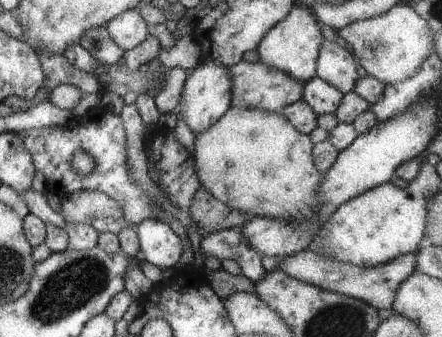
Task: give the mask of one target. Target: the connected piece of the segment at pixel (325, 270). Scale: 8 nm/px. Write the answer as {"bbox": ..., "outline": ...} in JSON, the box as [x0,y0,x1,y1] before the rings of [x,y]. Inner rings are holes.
{"bbox":[279,249,418,311],"outline":[[[306,249],[292,256],[285,257],[279,265],[279,270],[286,272],[288,276],[294,276],[296,280],[314,284],[318,288],[324,288],[330,290],[330,292],[362,300],[362,302],[368,303],[379,311],[392,308],[398,286],[412,272],[415,272],[416,256],[418,256],[418,250],[414,250],[410,254],[396,256],[394,260],[384,264],[364,268],[350,263],[338,262],[338,260],[328,260],[328,258],[318,256],[318,253],[315,253],[313,250]]]}

